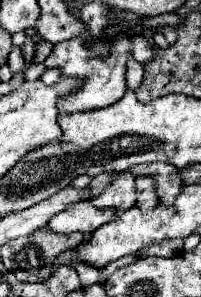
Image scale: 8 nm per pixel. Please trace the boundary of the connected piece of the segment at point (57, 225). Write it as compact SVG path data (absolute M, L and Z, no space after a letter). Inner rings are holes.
M90 201L72 203L68 209L60 211L52 221L48 221L48 229L56 233L94 233L100 225L116 219L116 209L98 209Z

